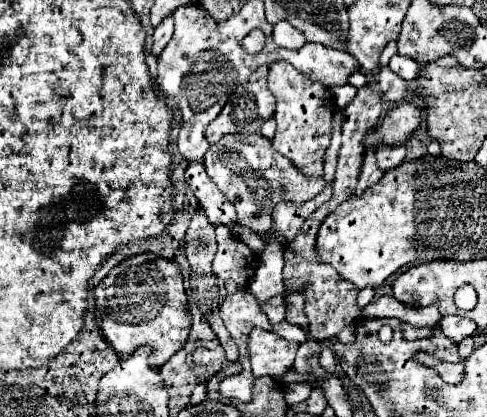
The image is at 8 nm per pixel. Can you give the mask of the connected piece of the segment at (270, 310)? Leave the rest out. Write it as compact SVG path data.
M276 296L271 302L267 302L267 306L263 304L261 308L271 324L281 324L285 320L285 300L282 296Z

